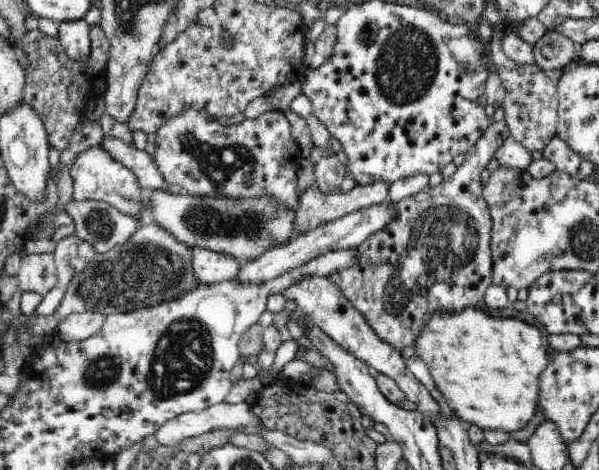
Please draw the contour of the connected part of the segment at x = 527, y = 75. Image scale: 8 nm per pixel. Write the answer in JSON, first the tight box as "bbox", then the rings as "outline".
{"bbox":[491,36,559,151],"outline":[[[493,36],[491,45],[491,73],[497,72],[499,86],[505,90],[504,121],[510,136],[525,149],[543,151],[557,135],[559,99],[555,82],[536,64],[510,60],[501,49],[502,40]]]}

